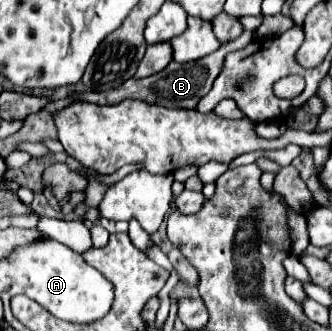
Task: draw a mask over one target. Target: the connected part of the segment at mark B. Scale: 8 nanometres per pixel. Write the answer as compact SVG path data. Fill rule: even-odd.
M245 30L237 40L223 44L219 50L215 50L213 54L197 60L197 62L187 62L187 64L179 64L179 62L171 62L163 72L153 74L149 78L143 80L135 80L129 78L127 82L123 82L117 90L107 90L107 92L87 92L87 94L75 94L73 98L79 100L87 100L87 102L97 102L101 106L105 104L117 104L121 100L127 98L137 98L137 100L145 100L145 102L153 102L153 104L163 104L163 106L171 106L171 108L195 108L197 102L211 90L215 76L219 76L219 68L223 66L225 54L243 48L245 44L249 44L255 38L255 32Z

